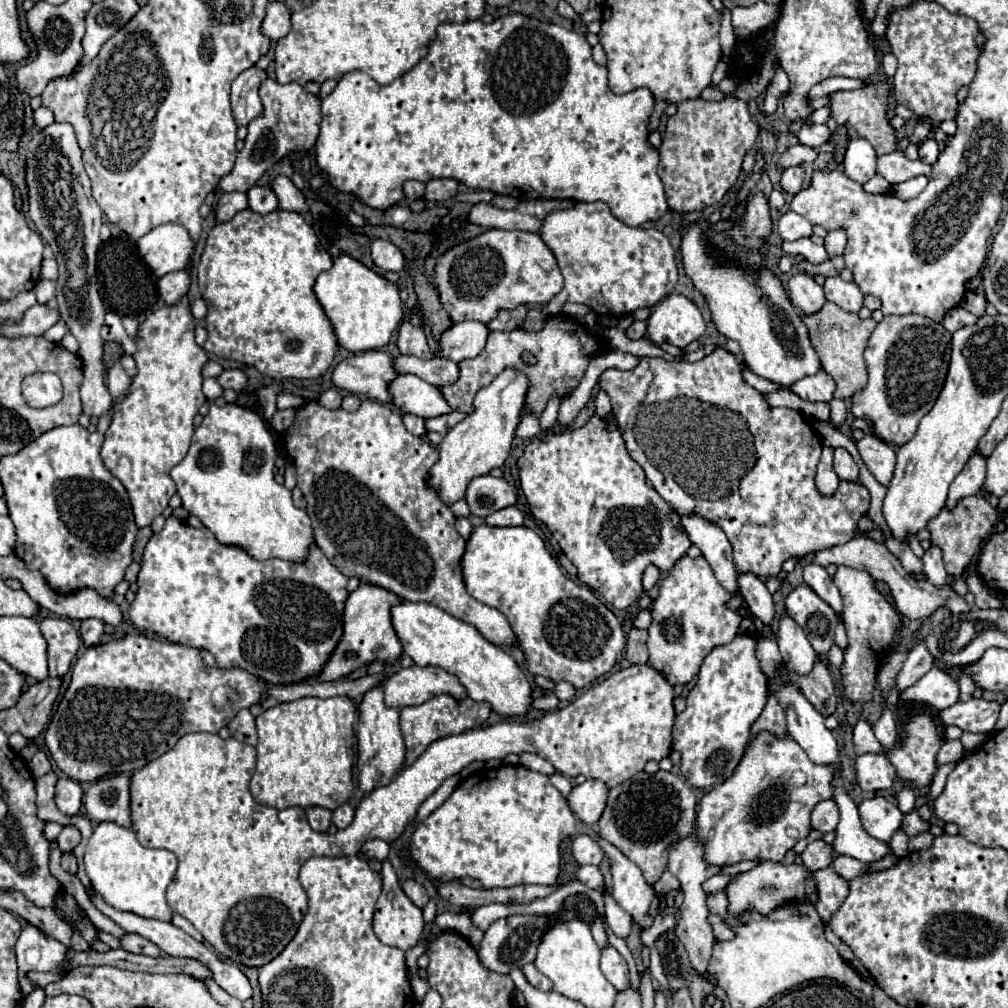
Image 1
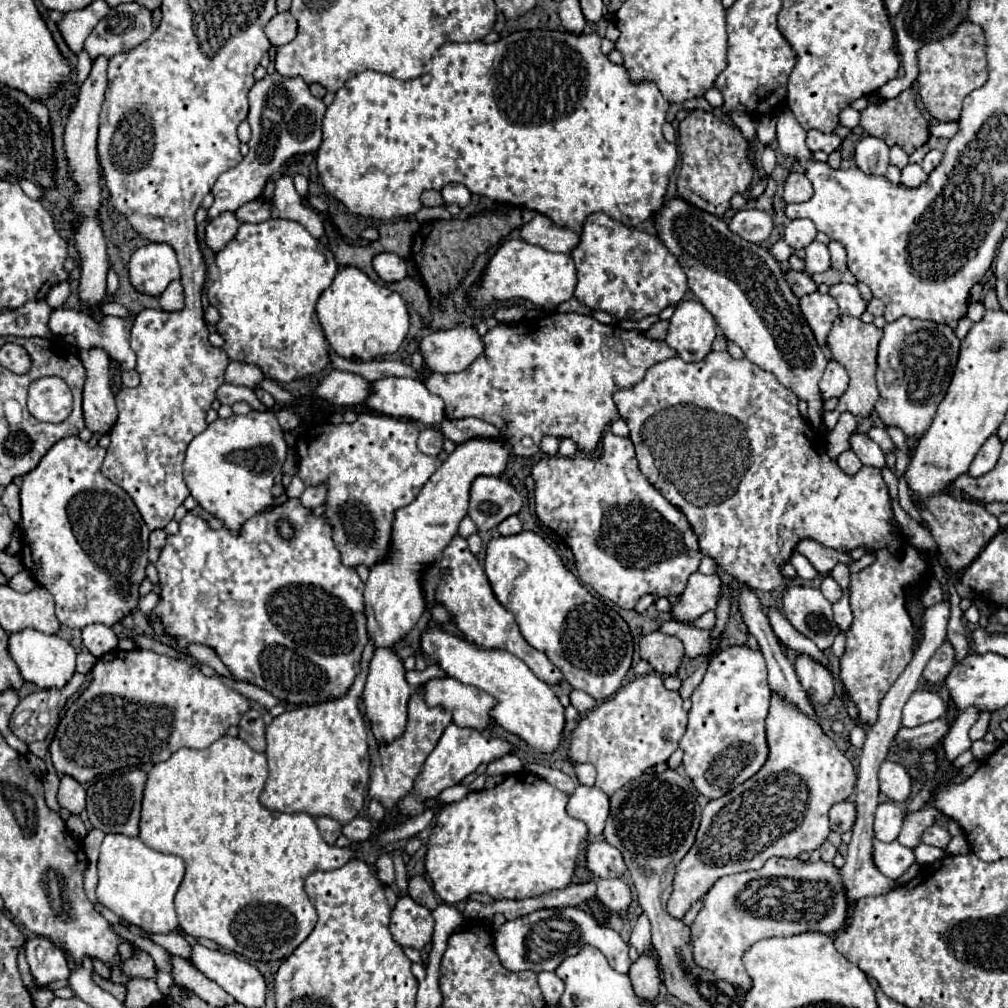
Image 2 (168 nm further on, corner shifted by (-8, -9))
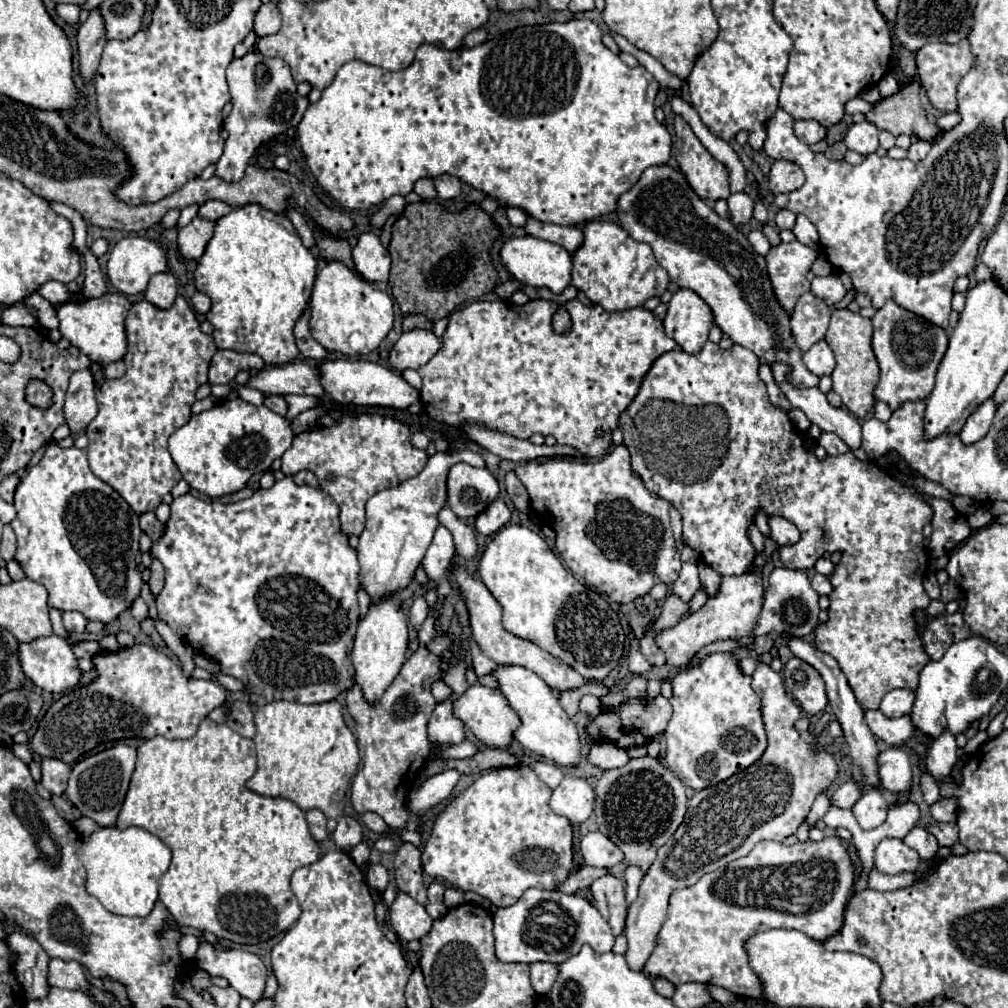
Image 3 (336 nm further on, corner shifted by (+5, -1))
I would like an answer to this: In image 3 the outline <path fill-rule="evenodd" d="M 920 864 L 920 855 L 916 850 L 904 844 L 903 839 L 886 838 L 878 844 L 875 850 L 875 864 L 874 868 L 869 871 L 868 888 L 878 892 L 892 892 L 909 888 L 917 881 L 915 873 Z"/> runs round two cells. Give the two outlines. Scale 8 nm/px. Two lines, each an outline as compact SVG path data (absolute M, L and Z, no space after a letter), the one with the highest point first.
M886 838L878 844L875 850L875 864L876 870L879 870L885 875L895 875L903 873L916 873L918 865L921 864L920 855L910 848L910 846L904 844L903 839Z
M872 868L869 871L868 888L878 892L892 892L893 890L901 890L909 888L917 881L915 873L903 873L895 875L885 875Z

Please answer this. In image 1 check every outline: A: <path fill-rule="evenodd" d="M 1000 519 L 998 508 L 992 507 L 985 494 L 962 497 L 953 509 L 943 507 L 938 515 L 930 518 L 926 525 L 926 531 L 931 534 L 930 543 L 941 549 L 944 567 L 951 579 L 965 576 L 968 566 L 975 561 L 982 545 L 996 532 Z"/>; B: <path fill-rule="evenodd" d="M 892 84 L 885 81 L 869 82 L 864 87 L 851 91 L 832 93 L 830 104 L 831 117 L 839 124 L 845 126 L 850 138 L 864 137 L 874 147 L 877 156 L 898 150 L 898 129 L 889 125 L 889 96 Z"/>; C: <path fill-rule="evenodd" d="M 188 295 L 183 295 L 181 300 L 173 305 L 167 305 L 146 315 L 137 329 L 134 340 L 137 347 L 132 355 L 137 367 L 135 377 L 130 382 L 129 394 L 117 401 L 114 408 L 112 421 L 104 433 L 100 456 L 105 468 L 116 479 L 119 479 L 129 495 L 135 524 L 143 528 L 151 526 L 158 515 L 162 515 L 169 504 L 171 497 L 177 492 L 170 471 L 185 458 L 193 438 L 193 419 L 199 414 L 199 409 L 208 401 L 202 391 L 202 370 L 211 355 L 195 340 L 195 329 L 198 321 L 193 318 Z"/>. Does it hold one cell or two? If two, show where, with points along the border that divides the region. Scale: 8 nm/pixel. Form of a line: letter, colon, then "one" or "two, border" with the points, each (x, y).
A: one
B: one
C: one

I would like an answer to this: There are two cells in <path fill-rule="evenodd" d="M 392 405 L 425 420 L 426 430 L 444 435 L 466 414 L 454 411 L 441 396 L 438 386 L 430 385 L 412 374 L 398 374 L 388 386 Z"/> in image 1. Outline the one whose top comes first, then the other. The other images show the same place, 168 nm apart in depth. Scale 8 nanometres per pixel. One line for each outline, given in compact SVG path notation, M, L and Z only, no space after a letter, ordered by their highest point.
M398 374L388 386L392 405L423 420L451 413L453 409L441 396L438 386L430 385L412 374Z
M453 410L451 413L446 413L446 415L439 415L439 417L433 417L425 420L425 427L428 432L436 431L436 433L440 433L445 436L452 427L455 427L455 425L465 417L466 414Z

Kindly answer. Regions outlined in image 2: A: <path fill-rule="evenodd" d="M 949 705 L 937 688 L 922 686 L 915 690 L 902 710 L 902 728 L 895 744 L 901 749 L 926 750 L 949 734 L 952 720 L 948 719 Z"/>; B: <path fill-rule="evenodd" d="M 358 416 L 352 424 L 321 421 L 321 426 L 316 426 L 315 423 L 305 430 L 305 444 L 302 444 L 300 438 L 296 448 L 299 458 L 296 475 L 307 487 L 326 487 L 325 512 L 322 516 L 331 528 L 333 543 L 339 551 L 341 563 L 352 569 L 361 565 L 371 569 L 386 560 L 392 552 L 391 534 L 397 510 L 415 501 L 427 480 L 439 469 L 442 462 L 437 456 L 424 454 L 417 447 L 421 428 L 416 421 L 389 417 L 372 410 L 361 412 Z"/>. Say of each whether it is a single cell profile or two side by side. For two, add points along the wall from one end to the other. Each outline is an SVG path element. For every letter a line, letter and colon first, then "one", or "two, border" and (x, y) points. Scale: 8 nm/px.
A: two, border (946, 717), (939, 717), (915, 727), (902, 727)
B: one

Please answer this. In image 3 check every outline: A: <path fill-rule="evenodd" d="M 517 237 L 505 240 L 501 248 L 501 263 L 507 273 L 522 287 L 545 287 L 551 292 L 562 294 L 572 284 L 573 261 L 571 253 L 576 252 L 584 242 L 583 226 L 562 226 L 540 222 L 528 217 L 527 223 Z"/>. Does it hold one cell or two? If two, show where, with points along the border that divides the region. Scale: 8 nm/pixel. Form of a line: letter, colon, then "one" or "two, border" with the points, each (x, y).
A: two, border (523, 233), (558, 243), (571, 252)

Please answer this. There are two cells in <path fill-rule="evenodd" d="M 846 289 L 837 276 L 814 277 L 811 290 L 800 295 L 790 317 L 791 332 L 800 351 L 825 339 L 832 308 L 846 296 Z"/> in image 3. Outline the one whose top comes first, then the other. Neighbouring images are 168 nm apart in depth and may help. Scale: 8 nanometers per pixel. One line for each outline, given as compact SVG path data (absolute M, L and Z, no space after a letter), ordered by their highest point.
M837 272L832 273L831 276L814 277L811 281L811 294L823 300L829 307L833 308L840 300L846 296L846 289L837 276Z
M810 292L800 295L790 317L791 332L800 351L825 339L832 308Z

